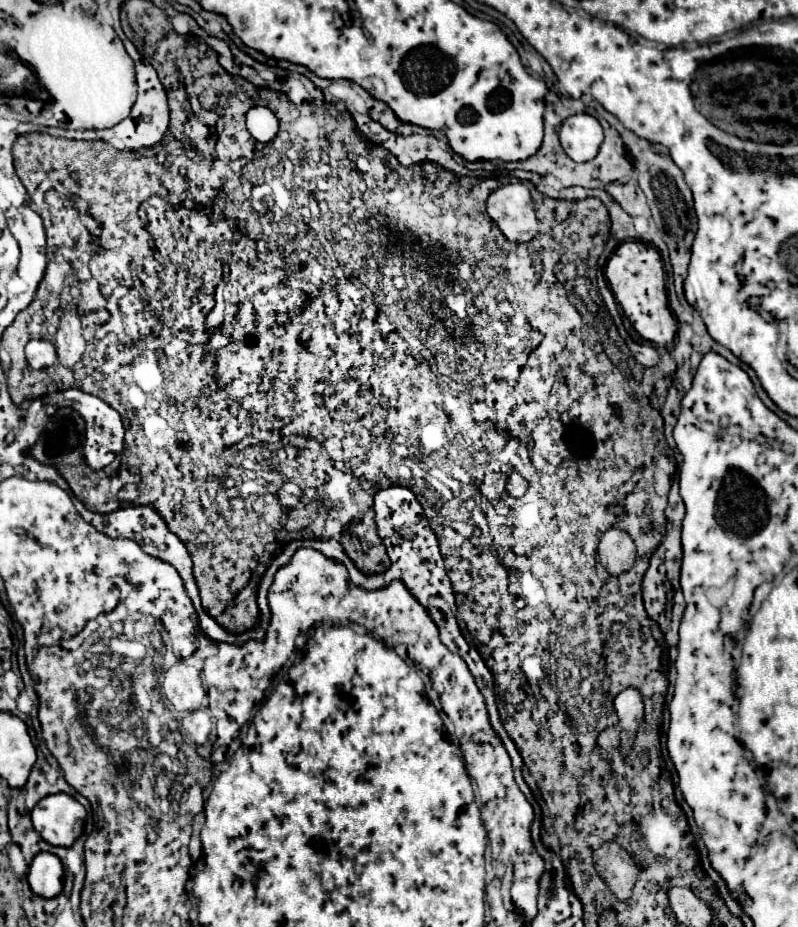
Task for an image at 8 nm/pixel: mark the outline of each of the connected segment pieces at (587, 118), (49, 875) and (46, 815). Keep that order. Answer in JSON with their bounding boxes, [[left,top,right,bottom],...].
[[560,113,604,163],[28,853,62,897],[32,795,86,847]]

